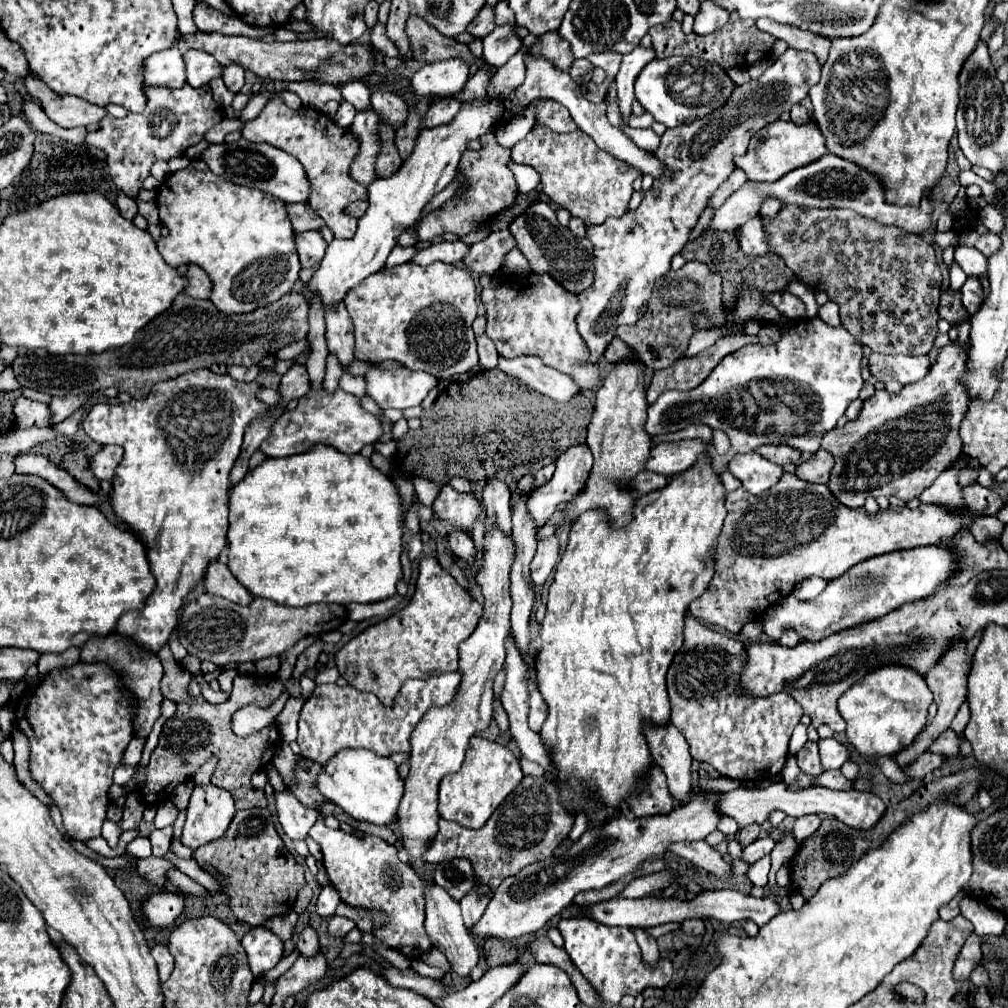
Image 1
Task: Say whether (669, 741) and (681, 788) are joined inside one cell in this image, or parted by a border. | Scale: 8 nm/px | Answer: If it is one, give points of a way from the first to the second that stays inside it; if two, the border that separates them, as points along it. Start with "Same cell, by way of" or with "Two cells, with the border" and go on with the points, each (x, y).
Same cell, by way of (683, 782)

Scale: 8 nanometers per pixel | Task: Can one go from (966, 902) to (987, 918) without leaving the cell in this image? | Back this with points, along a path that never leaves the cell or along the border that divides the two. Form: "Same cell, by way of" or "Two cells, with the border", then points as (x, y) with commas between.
Same cell, by way of (977, 910)

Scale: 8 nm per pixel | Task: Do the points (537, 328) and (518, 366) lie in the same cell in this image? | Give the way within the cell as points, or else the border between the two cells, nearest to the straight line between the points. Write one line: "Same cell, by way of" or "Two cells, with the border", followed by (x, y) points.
Two cells, with the border (500, 354), (506, 358), (521, 355), (538, 357), (545, 365), (571, 377), (577, 384), (580, 392)

